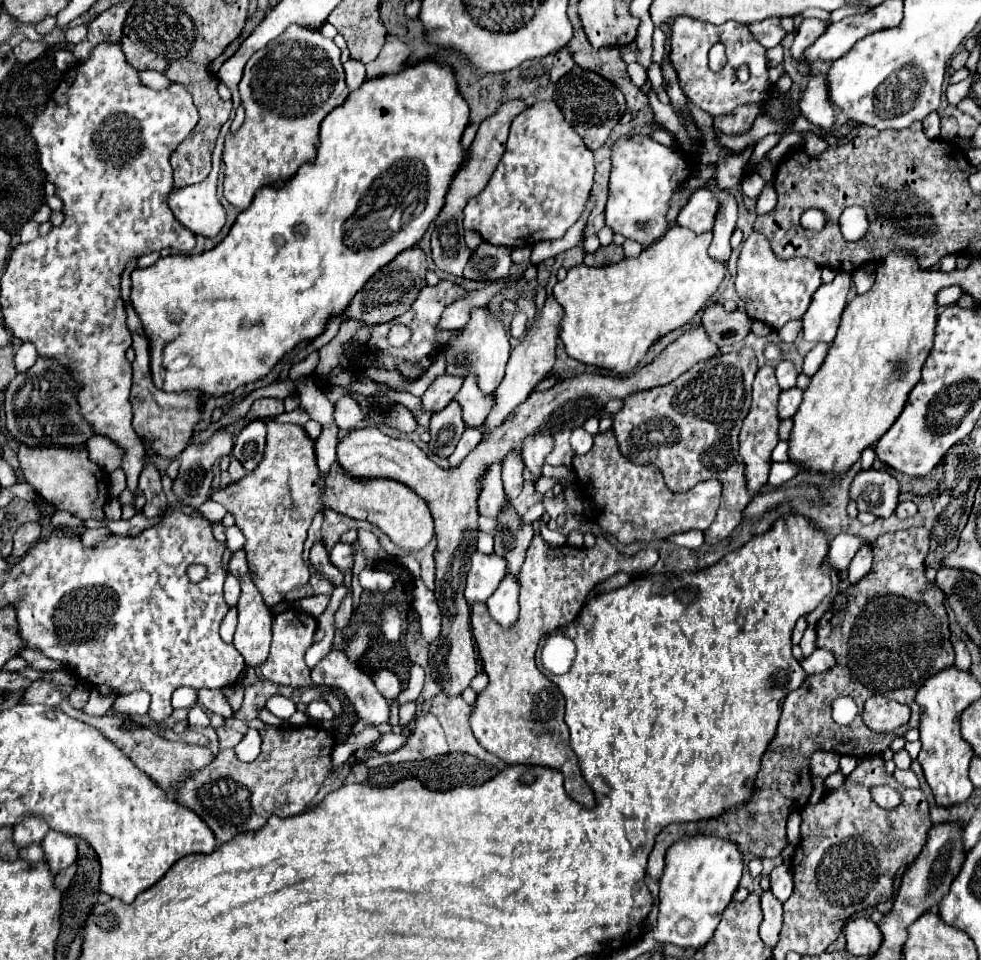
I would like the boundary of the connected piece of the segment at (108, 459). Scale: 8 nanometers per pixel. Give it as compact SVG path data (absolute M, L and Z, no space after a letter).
M97 435L97 437L91 437L85 447L89 451L89 459L95 461L97 465L101 465L101 469L105 469L105 473L113 473L113 471L121 469L125 451L113 439Z

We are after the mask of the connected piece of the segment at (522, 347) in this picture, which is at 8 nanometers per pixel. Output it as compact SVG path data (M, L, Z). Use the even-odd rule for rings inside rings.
M545 301L541 315L537 317L537 321L529 327L527 335L523 337L523 341L511 351L511 357L507 361L507 371L505 377L501 381L501 385L497 387L495 393L495 407L489 413L487 421L485 421L485 429L483 435L489 433L493 427L501 425L505 421L505 417L517 407L521 405L529 393L533 391L533 387L545 379L545 375L551 371L553 363L555 363L555 345L559 339L559 325L561 325L561 317L563 317L563 309L561 305L557 305L557 301Z

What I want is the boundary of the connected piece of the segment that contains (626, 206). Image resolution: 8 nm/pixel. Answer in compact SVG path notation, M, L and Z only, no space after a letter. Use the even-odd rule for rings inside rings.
M621 135L619 139L615 139L611 147L611 177L609 177L609 197L605 207L605 223L613 229L613 233L621 233L627 239L635 239L643 247L651 245L667 231L665 215L669 209L669 199L675 191L681 189L687 177L689 177L689 169L681 153L677 153L675 149L663 147L645 135Z

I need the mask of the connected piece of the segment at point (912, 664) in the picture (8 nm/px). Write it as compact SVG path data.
M911 527L907 531L897 531L897 533L887 533L881 535L873 543L873 567L871 571L855 585L851 585L845 593L839 593L833 599L833 607L819 619L817 623L817 647L819 649L829 649L837 665L825 673L809 675L805 683L797 689L791 691L783 703L783 715L775 733L775 739L769 743L761 771L755 781L755 795L745 805L743 809L733 809L721 817L707 819L707 821L697 821L697 823L673 823L667 825L655 839L655 847L651 851L649 863L647 863L647 875L653 881L659 881L659 877L665 871L665 853L667 849L681 839L695 837L695 835L713 835L713 837L725 837L733 841L741 853L751 853L759 859L763 857L777 857L783 847L789 843L785 835L785 823L791 811L803 809L809 803L811 797L811 769L809 761L811 755L817 751L831 751L837 755L851 755L857 759L863 757L881 757L885 749L889 749L891 741L897 737L903 737L909 727L899 727L893 733L873 733L859 717L851 725L837 725L831 717L831 705L837 697L853 697L857 707L861 709L863 703L873 697L873 695L887 695L889 699L897 699L899 703L909 705L911 709L911 721L909 725L919 727L919 705L915 703L915 695L919 685L923 685L931 675L943 671L945 667L953 665L955 651L951 645L951 633L949 633L949 623L947 623L947 611L943 605L943 593L941 589L925 579L925 555L929 551L929 531L923 527Z

